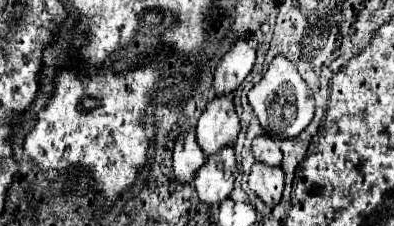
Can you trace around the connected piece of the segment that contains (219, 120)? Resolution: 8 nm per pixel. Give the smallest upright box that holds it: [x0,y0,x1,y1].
[197,98,241,156]

